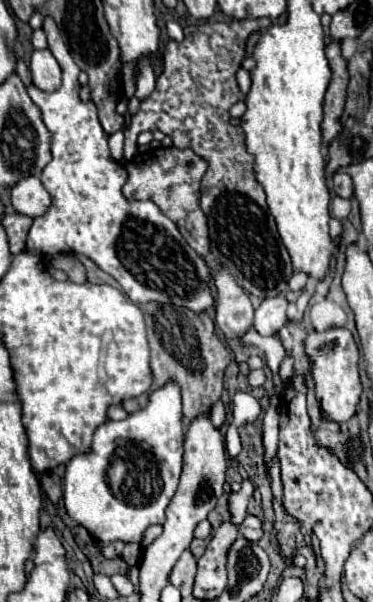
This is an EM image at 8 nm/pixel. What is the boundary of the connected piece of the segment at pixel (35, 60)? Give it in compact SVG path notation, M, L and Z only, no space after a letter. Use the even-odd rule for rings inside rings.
M34 50L30 56L30 74L34 86L44 92L54 92L60 86L60 66L48 50Z

